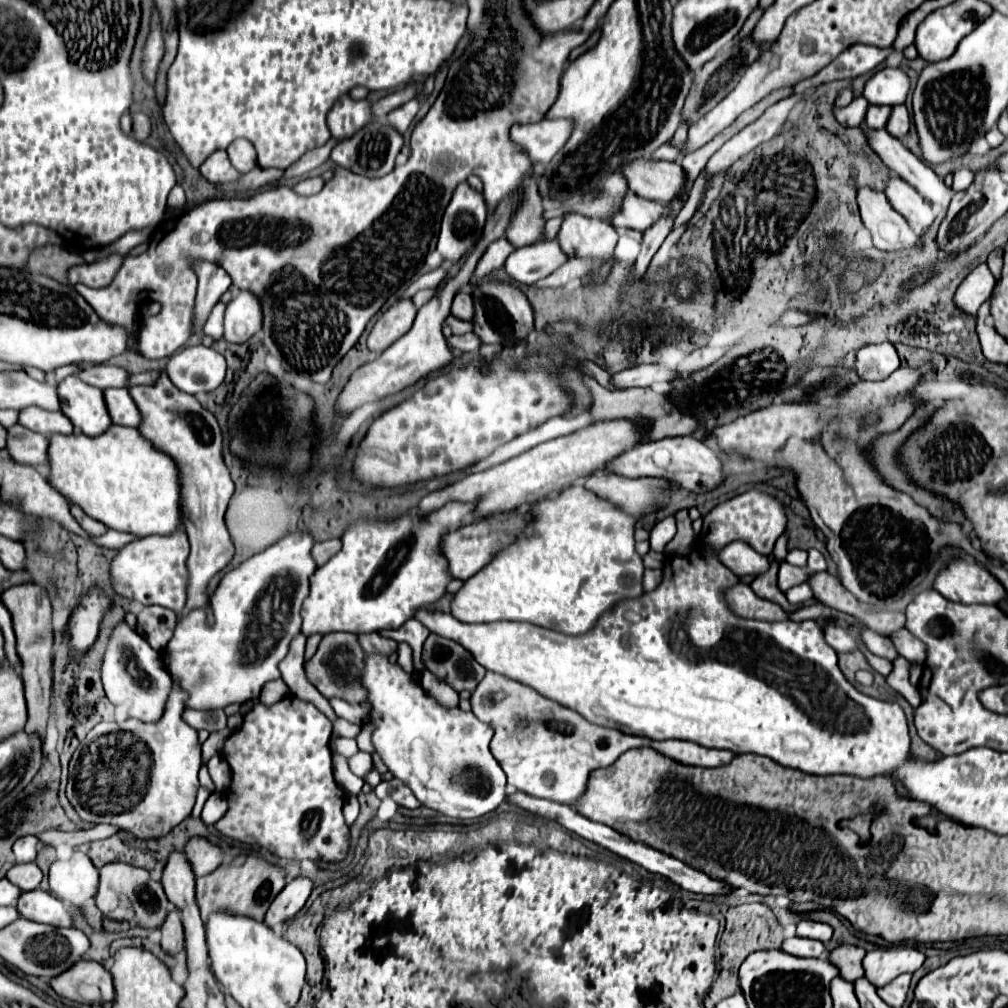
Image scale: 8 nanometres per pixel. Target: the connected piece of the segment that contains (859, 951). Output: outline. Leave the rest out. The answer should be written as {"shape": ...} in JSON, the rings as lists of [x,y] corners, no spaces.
{"shape":[[[843,944],[829,954],[829,960],[831,960],[831,964],[835,964],[839,968],[841,978],[845,978],[847,982],[855,982],[863,976],[863,966],[861,966],[863,956],[865,956],[863,948]]]}

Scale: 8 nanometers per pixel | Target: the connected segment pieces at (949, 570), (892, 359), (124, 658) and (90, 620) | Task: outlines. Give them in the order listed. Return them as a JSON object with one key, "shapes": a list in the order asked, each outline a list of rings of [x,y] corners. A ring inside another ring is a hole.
{"shapes":[[[[961,556],[949,560],[935,576],[933,580],[933,590],[937,590],[941,596],[953,600],[953,602],[963,602],[963,604],[997,604],[1001,596],[1007,596],[1005,588],[1001,582],[985,570],[979,562],[967,562]]],[[[891,342],[869,344],[855,354],[855,372],[861,380],[885,380],[899,368],[899,356]]],[[[125,620],[119,622],[109,636],[103,666],[101,666],[101,678],[103,678],[103,688],[107,698],[115,706],[119,704],[127,706],[131,718],[139,718],[145,722],[161,718],[165,696],[169,694],[171,688],[171,676],[169,672],[165,672],[161,654],[155,652]]],[[[99,588],[91,590],[81,600],[81,606],[73,612],[71,624],[69,624],[71,646],[75,650],[85,650],[85,648],[89,648],[93,644],[93,640],[97,638],[99,620],[103,618],[109,604],[111,604],[111,600]]]]}

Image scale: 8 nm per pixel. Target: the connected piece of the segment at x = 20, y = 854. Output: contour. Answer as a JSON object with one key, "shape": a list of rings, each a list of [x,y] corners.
{"shape":[[[23,836],[13,844],[13,854],[17,864],[29,864],[35,862],[37,858],[37,846],[39,846],[39,838],[35,836]]]}

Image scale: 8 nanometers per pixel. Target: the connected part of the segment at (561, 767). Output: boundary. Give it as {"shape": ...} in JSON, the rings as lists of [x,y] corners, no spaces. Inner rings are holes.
{"shape":[[[487,672],[487,676],[479,682],[475,692],[471,694],[471,708],[479,720],[495,728],[495,736],[491,740],[491,752],[499,762],[499,766],[503,768],[503,772],[507,774],[509,784],[529,796],[547,798],[569,806],[575,804],[585,794],[593,770],[611,766],[623,752],[631,748],[649,746],[681,764],[705,766],[705,768],[725,766],[735,756],[729,750],[705,748],[695,742],[683,742],[683,740],[655,742],[641,736],[629,736],[613,728],[601,728],[589,724],[581,714],[553,700],[543,698],[529,686],[523,686],[495,672]],[[523,720],[525,720],[525,732],[517,732]]]}

